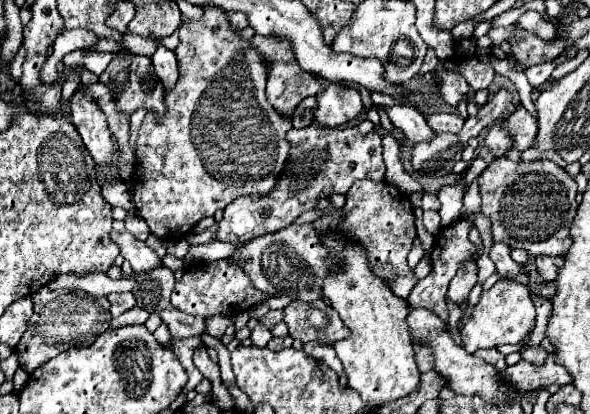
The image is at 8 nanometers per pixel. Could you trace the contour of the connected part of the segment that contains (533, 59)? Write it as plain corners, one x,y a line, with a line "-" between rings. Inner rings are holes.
512,26
506,28
492,28
488,34
494,42
508,42
512,40
512,56
518,60
524,68
542,64
557,57
566,46
566,40
559,38
554,42
546,42
538,38
536,34
530,34
526,30
518,30

